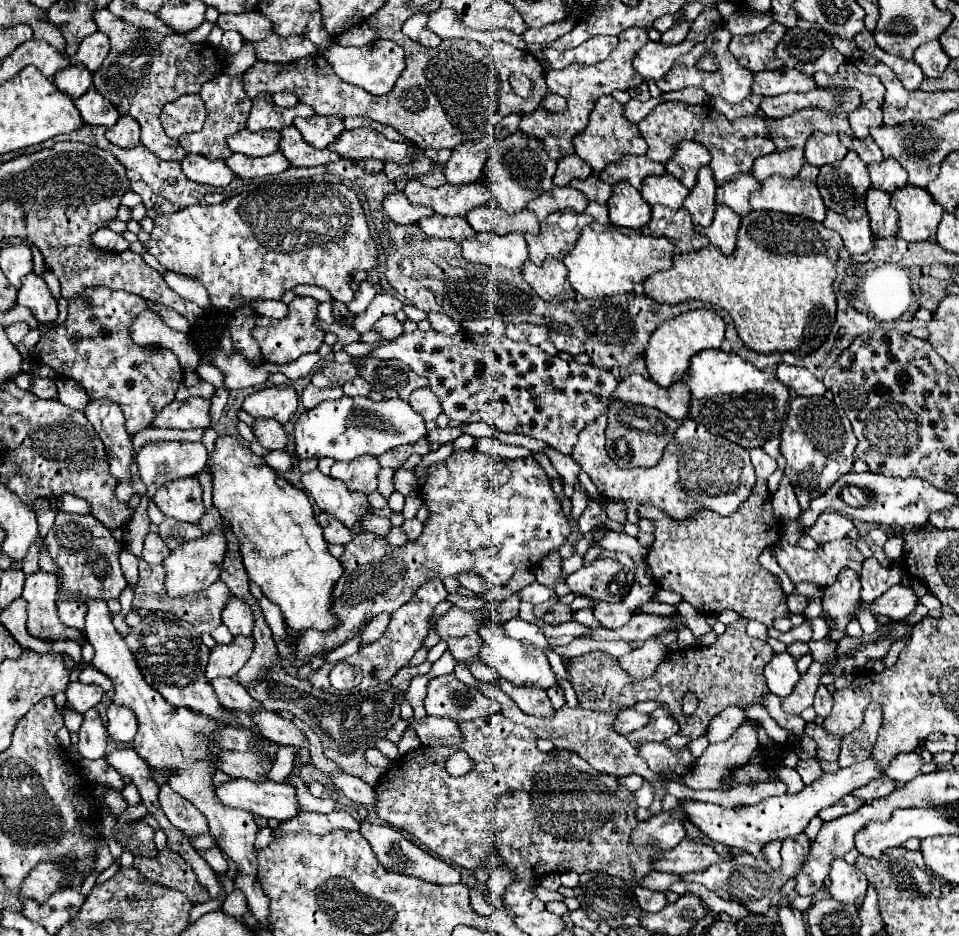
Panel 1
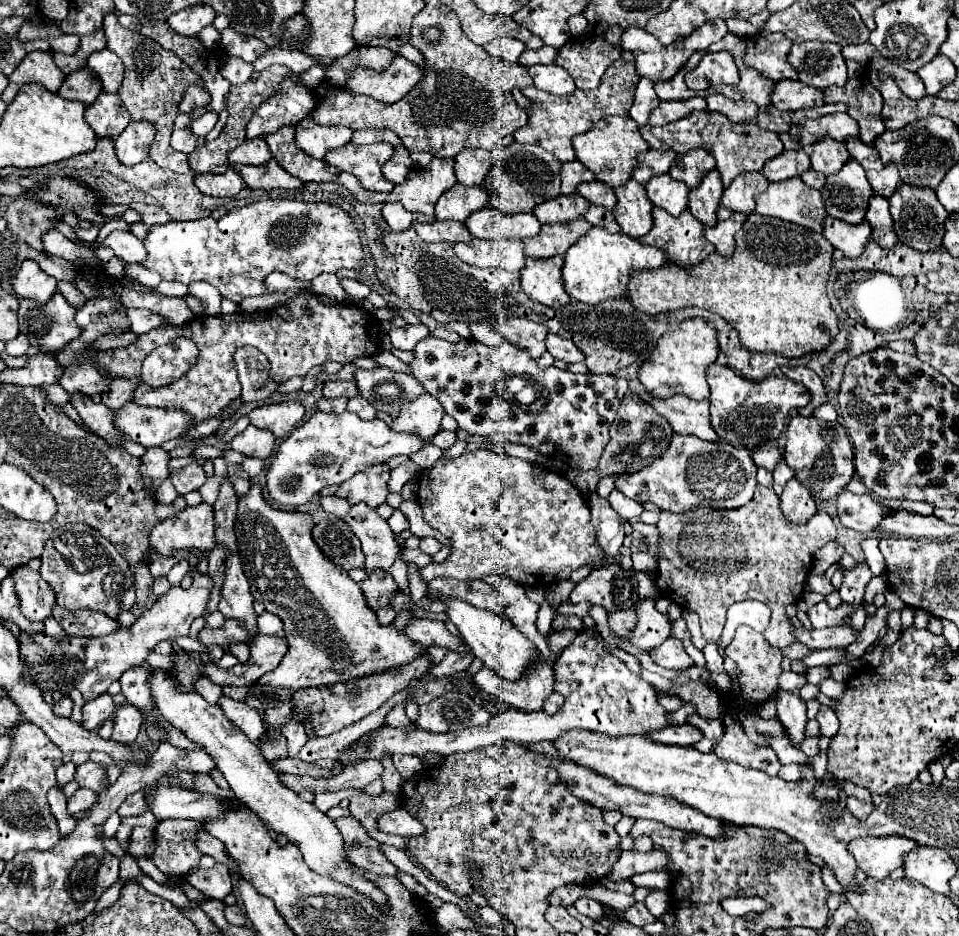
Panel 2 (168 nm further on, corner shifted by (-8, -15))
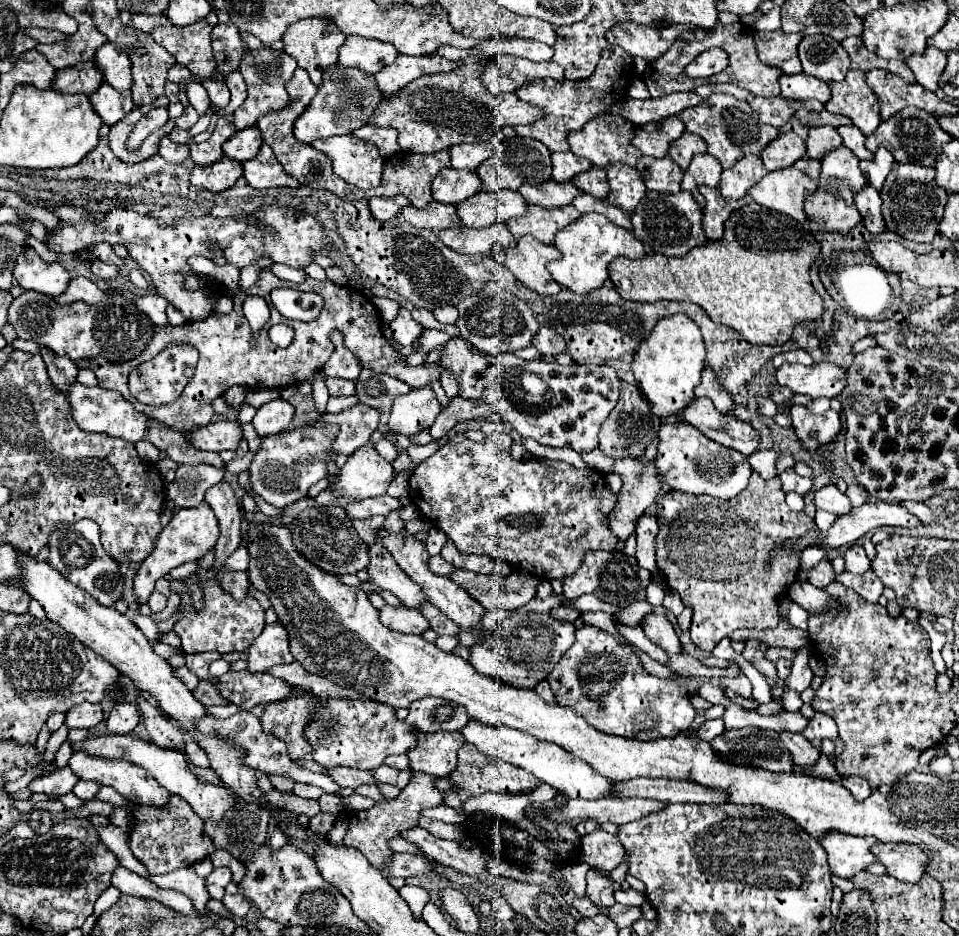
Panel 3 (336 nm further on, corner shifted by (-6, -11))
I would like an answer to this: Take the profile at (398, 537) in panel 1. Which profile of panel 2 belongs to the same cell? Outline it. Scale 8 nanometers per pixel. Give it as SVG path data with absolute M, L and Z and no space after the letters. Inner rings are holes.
M397 559L395 563L393 563L393 567L391 567L391 577L395 579L395 583L399 585L399 589L403 591L403 593L409 593L409 581L407 581L407 565L405 565L405 561L403 559Z

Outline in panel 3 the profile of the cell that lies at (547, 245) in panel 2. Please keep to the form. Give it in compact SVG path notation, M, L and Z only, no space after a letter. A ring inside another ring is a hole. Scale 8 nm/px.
M529 205L529 215L521 219L509 221L509 231L515 239L521 239L525 235L535 237L539 243L551 245L555 239L555 233L569 223L577 221L581 213L569 205L569 207L557 207L557 209L541 209L535 205Z

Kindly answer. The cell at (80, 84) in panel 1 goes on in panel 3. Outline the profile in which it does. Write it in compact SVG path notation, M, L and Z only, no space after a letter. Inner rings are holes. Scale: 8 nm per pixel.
M93 61L77 63L73 67L59 69L53 77L51 89L59 93L83 93L91 95L103 83L103 73Z

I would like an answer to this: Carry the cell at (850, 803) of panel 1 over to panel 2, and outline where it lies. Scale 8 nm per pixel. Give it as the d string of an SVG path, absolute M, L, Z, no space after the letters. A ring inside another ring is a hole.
M845 797L845 803L847 803L847 807L851 809L851 813L853 813L857 819L867 819L867 815L873 811L873 805L871 805L871 803L859 801L859 799L855 799L855 797Z

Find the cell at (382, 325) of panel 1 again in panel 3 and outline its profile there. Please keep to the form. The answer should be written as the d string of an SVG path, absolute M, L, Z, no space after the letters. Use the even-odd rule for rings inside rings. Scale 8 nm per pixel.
M401 309L397 319L389 323L391 331L393 331L393 339L401 345L411 345L423 331L423 327L411 317L411 313L407 309Z

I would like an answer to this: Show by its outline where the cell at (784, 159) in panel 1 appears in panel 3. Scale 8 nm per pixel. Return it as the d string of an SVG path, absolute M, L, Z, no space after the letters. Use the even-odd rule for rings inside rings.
M781 133L761 153L761 161L767 167L767 171L779 171L781 167L791 167L795 161L803 157L805 157L805 141L793 133Z

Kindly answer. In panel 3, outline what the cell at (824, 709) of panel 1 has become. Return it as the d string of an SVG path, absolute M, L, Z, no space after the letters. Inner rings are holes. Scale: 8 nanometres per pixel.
M815 713L809 721L809 725L805 727L803 735L813 741L813 739L831 739L835 741L837 739L837 725L833 723L833 719L825 713Z

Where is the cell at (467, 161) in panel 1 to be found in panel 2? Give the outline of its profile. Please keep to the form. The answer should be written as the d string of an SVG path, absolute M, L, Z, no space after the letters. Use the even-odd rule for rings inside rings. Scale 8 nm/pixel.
M463 149L455 157L455 175L457 181L465 187L483 185L487 171L491 169L493 157L487 149Z

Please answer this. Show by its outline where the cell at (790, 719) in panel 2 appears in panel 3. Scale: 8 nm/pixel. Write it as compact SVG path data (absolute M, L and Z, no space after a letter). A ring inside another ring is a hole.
M781 731L779 733L779 739L781 743L791 751L793 755L793 761L801 767L811 767L815 765L815 761L819 759L819 751L801 735L801 733L787 733L787 731Z

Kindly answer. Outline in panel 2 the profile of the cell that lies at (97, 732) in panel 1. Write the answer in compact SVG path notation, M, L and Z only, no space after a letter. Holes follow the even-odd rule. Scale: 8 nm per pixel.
M87 761L85 765L79 765L75 771L75 781L79 783L79 787L87 787L93 789L95 793L101 793L105 787L105 771L101 765Z

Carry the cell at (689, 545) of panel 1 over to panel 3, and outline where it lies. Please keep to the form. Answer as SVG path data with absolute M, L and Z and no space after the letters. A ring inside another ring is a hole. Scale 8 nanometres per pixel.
M757 473L751 475L749 487L737 497L723 501L709 495L689 495L679 491L669 491L657 497L657 567L663 573L663 581L669 589L681 595L685 607L693 611L691 641L703 649L713 651L713 647L735 629L771 629L779 623L779 597L789 591L797 581L801 551L787 553L783 549L785 541L799 539L801 535L817 529L813 517L805 511L791 511L785 503L785 493L781 491L779 477L769 481L761 479Z

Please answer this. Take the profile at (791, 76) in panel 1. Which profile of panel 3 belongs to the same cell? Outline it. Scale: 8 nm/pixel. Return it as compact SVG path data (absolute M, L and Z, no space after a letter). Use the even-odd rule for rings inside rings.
M797 73L797 75L781 75L781 97L793 99L793 101L807 101L817 99L821 103L827 103L831 93L825 81L819 81L811 75Z

